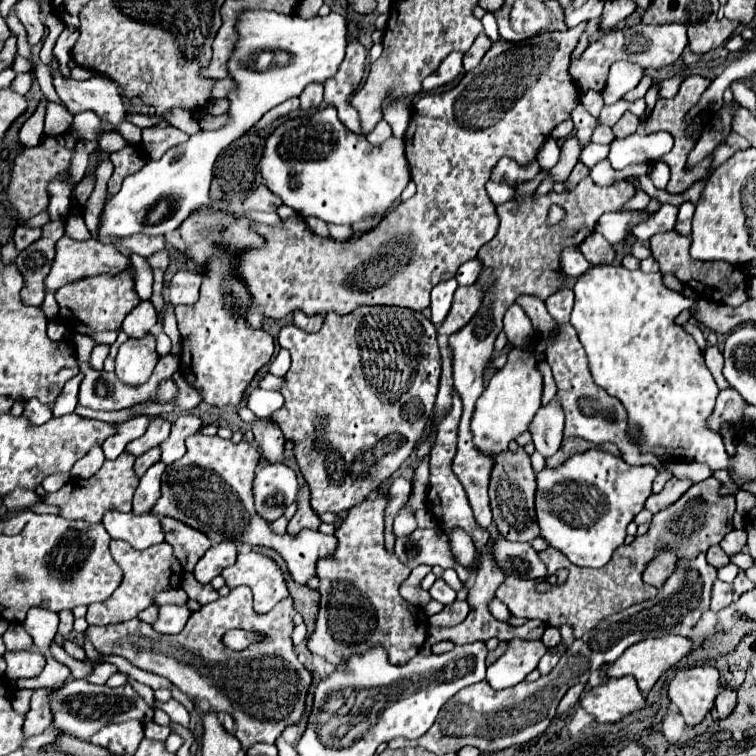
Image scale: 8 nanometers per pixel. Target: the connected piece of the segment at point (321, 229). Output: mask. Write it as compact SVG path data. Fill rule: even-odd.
M304 217L306 225L320 237L328 237L328 229L326 229L326 223L322 219L316 219L316 217Z

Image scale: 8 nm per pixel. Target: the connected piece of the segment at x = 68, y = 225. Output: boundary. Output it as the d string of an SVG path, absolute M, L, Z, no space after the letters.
M71 212L64 222L64 234L76 241L84 241L91 237L88 227L80 213Z

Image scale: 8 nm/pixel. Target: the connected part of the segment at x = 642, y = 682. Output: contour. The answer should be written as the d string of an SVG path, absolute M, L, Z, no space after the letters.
M664 635L664 637L656 637L656 639L646 639L640 643L634 643L632 647L628 647L620 659L614 661L614 665L608 669L610 677L624 677L624 675L632 675L638 681L638 687L642 693L648 693L654 683L658 681L658 677L662 677L670 667L674 667L680 659L684 659L688 653L692 653L694 643L688 637L682 635Z

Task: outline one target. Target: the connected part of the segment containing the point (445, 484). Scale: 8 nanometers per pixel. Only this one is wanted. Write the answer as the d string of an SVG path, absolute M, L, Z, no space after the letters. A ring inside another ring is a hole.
M454 389L452 393L452 409L450 413L440 421L438 425L438 439L436 439L436 447L430 453L430 489L428 489L428 507L432 509L434 517L438 519L438 523L442 525L442 529L450 529L450 527L462 527L478 545L478 549L482 549L486 545L486 541L490 539L488 531L478 527L468 503L468 497L462 489L462 483L454 477L452 471L452 459L456 455L456 431L458 431L458 423L460 423L460 413L462 413L462 399L458 397L458 391Z

